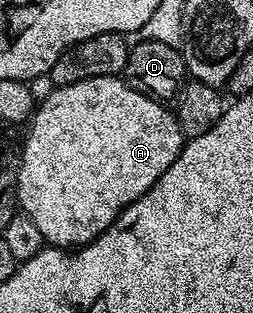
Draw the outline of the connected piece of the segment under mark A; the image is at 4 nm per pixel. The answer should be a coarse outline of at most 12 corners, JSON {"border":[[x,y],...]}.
{"border":[[123,78],[52,89],[27,124],[19,210],[91,243],[186,140]]}

